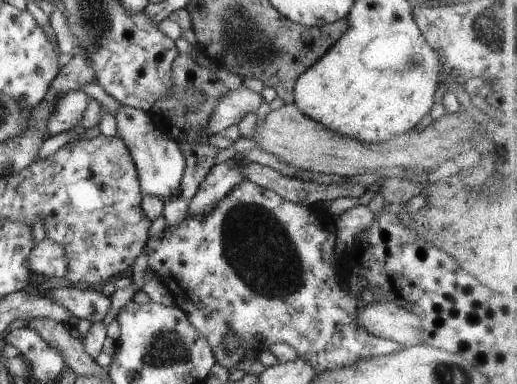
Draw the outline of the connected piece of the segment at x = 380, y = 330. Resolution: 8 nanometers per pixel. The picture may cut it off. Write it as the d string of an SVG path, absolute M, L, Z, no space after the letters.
M369 299L369 304L360 307L356 317L356 323L372 335L395 341L406 348L424 343L420 317L394 302L380 303Z

